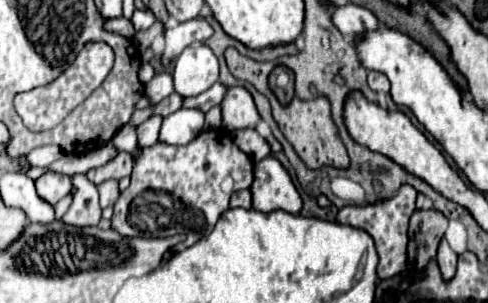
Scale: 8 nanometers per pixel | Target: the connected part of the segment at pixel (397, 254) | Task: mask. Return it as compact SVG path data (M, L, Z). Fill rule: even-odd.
M405 184L393 198L389 198L385 202L367 204L367 206L345 206L337 214L337 222L361 228L367 234L371 234L371 238L375 240L379 257L377 266L379 278L395 276L395 274L407 270L407 226L409 226L411 214L415 212L415 196L417 196L417 192Z

